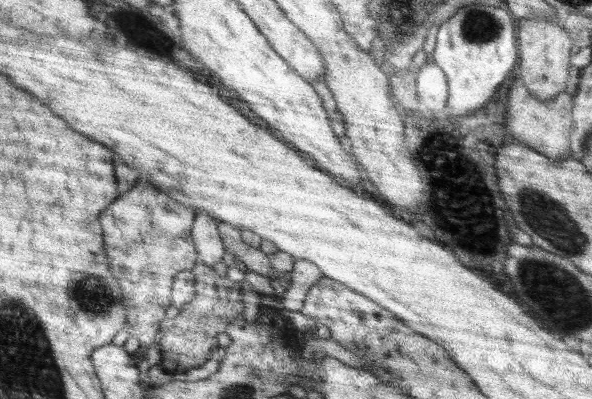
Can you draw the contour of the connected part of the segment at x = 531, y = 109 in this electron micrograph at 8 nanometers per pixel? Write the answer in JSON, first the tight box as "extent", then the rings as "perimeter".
{"extent":[505,78,575,161],"perimeter":[[[514,78],[506,96],[505,120],[507,122],[507,132],[515,140],[522,142],[536,152],[552,158],[552,160],[560,161],[571,156],[569,138],[574,127],[574,120],[571,116],[571,109],[575,107],[575,104],[573,104],[574,97],[563,91],[554,99],[540,101],[529,92],[528,88],[525,88],[520,79],[516,78]]]}

